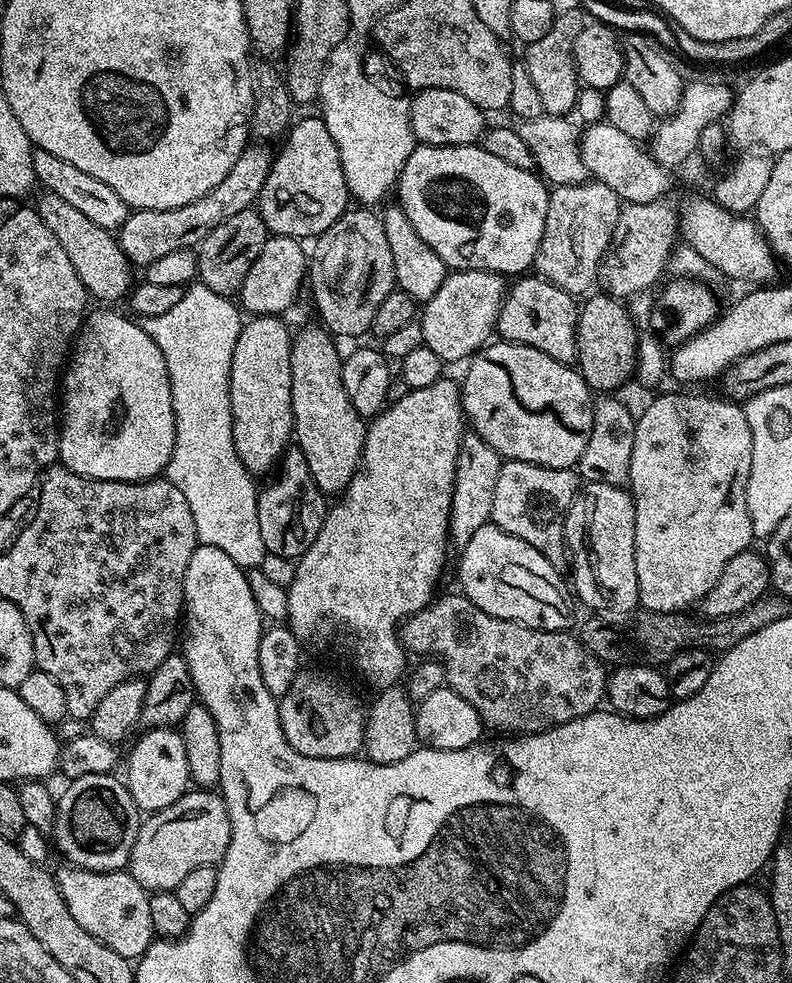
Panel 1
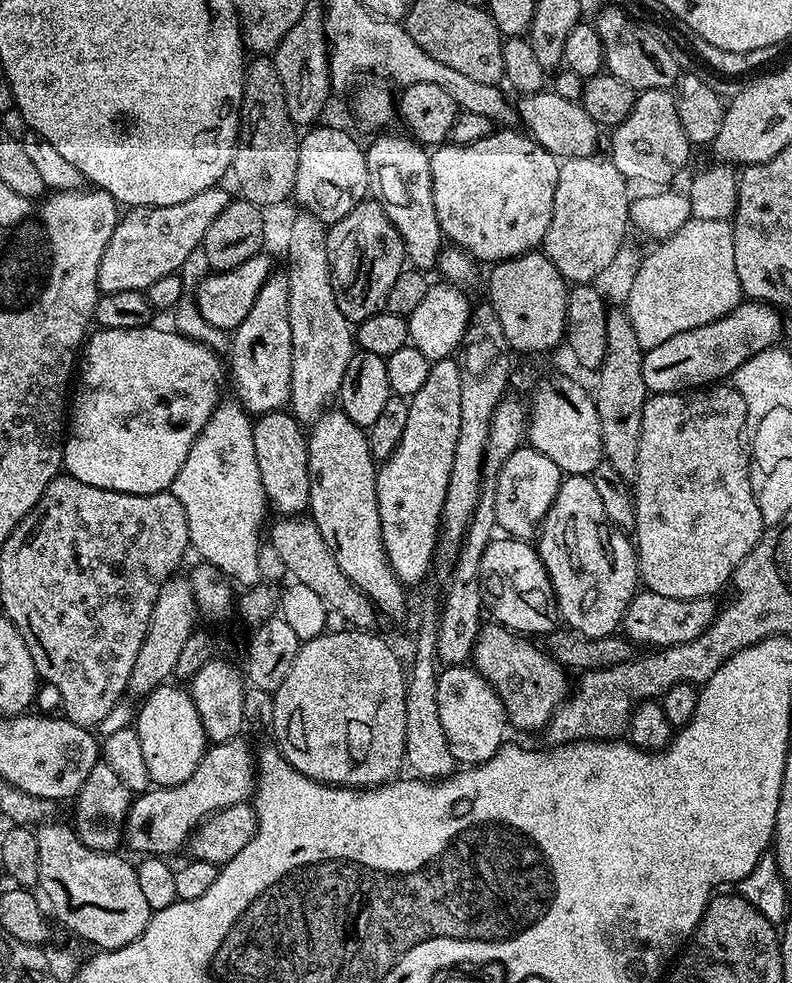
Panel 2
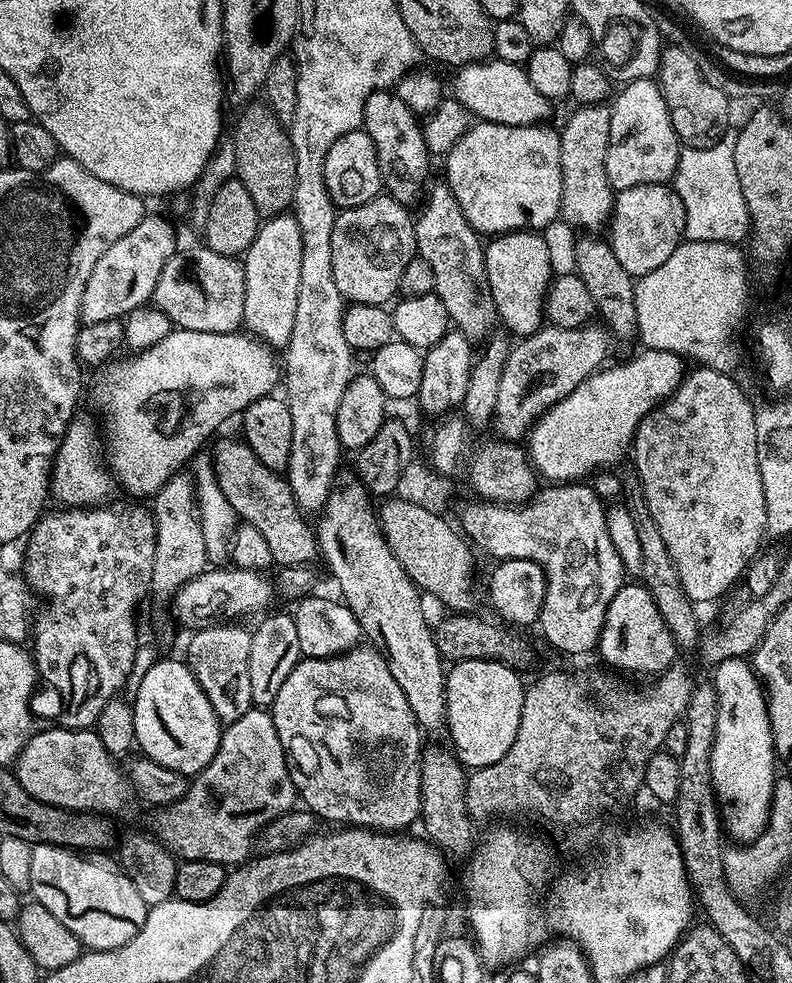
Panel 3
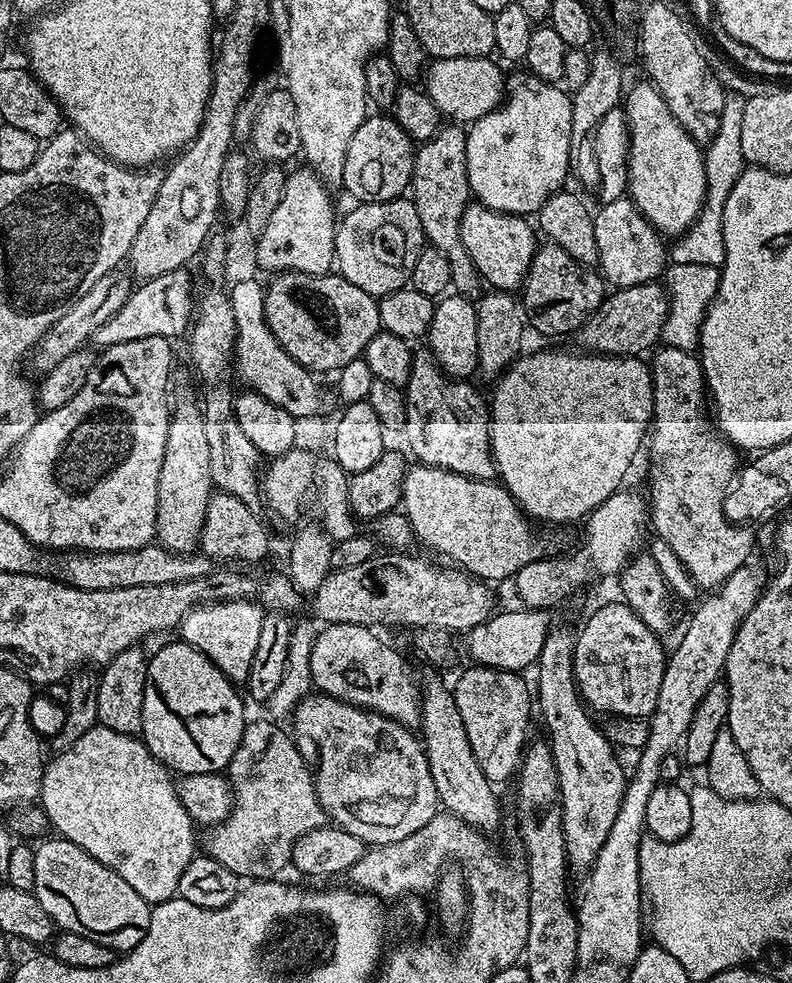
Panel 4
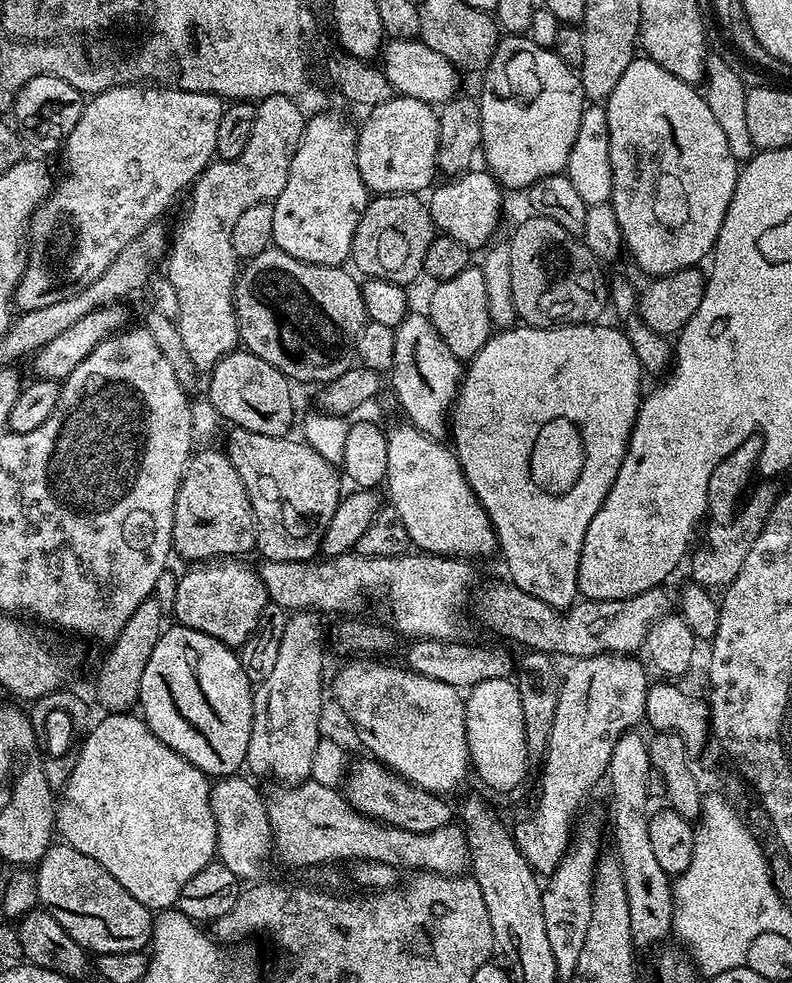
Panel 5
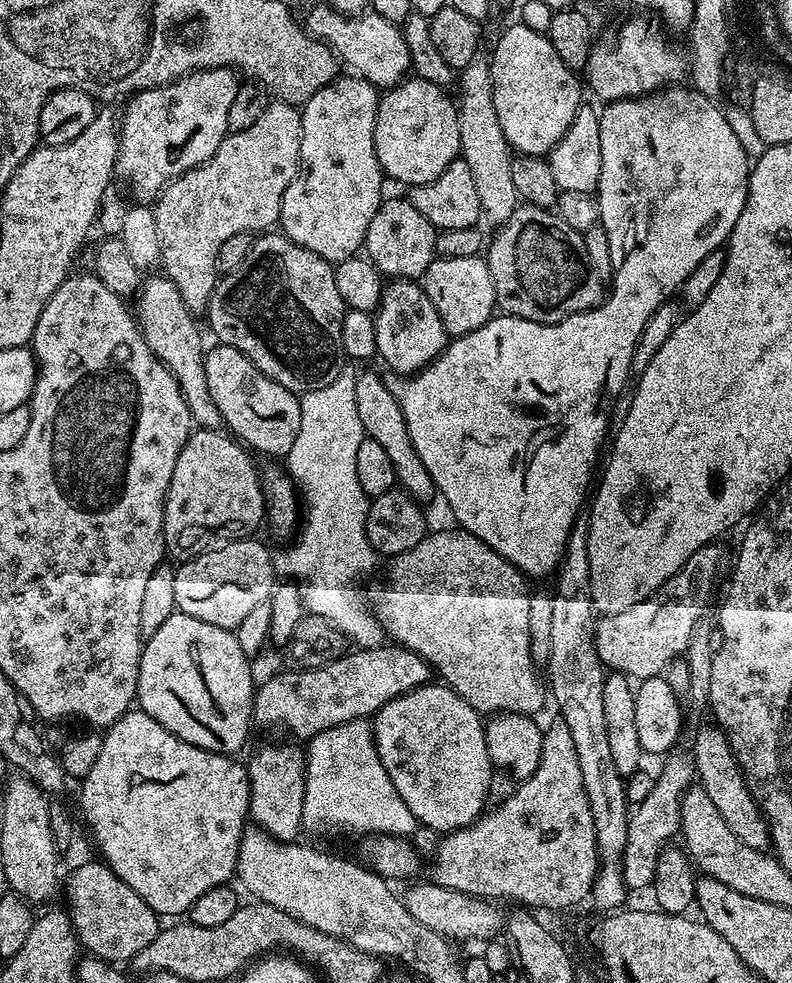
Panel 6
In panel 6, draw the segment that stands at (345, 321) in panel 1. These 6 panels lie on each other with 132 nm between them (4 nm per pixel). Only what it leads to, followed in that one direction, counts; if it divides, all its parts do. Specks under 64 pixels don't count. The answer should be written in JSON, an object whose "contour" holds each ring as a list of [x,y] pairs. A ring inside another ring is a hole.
{"contour":[[[407,198],[385,199],[366,230],[363,251],[377,272],[385,277],[416,280],[423,277],[426,266],[430,266],[430,262],[437,259],[437,231],[429,220],[422,218],[422,214],[414,210]]]}

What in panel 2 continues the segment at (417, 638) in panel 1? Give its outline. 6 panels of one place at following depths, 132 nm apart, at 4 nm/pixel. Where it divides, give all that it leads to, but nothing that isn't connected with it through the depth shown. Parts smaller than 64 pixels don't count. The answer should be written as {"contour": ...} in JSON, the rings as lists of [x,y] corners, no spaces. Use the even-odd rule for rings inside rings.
{"contour":[[[303,515],[280,518],[277,521],[272,528],[270,543],[274,550],[278,550],[282,562],[286,562],[287,575],[295,583],[310,586],[310,590],[322,598],[329,613],[336,615],[337,612],[348,623],[345,625],[356,630],[375,629],[376,620],[378,621],[376,608],[368,601],[366,594],[362,594],[362,590],[358,590],[358,586],[354,586],[354,582],[342,574],[342,566],[334,562],[334,554],[330,554],[330,546],[326,546],[316,523]],[[495,622],[485,623],[479,632],[479,638],[473,648],[472,664],[476,671],[486,678],[487,682],[498,694],[507,712],[508,723],[515,730],[524,732],[540,731],[547,727],[553,714],[570,694],[569,673],[563,665],[557,663],[543,648],[537,648],[527,637],[513,632],[501,624]]]}

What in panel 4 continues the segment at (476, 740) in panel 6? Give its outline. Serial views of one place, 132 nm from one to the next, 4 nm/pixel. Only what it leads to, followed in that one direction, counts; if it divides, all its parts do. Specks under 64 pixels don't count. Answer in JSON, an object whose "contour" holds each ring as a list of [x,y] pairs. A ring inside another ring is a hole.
{"contour":[[[330,624],[316,634],[310,654],[310,674],[313,685],[323,695],[345,700],[358,708],[377,712],[397,720],[399,724],[416,726],[420,723],[421,685],[416,684],[412,668],[383,640],[375,636],[366,624]]]}

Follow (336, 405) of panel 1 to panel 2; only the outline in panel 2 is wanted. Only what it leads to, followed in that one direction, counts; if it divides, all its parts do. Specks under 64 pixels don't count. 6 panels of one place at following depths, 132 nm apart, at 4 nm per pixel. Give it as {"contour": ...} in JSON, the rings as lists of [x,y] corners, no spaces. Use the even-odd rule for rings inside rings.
{"contour":[[[339,410],[323,412],[315,424],[311,425],[308,437],[308,465],[310,466],[310,502],[308,512],[310,519],[316,523],[326,546],[330,546],[330,554],[334,554],[334,562],[342,566],[342,574],[366,594],[366,598],[381,617],[389,616],[392,620],[400,620],[408,612],[408,596],[406,586],[396,575],[388,561],[384,549],[384,535],[380,521],[380,507],[376,493],[377,461],[372,458],[368,445],[368,434],[346,414]]]}

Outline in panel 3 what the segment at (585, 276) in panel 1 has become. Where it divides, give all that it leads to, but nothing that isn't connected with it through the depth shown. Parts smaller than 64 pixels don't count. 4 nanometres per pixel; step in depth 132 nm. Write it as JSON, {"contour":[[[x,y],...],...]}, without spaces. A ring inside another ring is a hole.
{"contour":[[[581,104],[568,116],[560,133],[560,161],[562,162],[562,220],[585,233],[596,234],[612,218],[614,189],[606,178],[606,146],[610,138],[611,107],[603,104]]]}

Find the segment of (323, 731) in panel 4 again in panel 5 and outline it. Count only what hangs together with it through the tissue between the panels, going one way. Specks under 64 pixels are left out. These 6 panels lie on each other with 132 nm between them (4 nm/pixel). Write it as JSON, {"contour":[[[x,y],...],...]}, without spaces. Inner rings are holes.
{"contour":[[[375,758],[364,759],[368,760],[360,760],[357,764],[355,761],[346,772],[346,799],[362,815],[411,832],[433,832],[453,819],[454,808],[447,804],[447,799],[414,786],[409,780],[403,780],[398,773]]]}

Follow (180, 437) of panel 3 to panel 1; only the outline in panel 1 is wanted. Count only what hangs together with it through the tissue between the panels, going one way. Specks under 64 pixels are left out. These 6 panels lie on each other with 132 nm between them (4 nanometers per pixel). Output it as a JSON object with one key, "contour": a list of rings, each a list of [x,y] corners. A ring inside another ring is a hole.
{"contour":[[[100,306],[97,312],[89,311],[84,317],[84,323],[80,325],[75,341],[70,349],[70,359],[66,364],[66,371],[62,376],[62,419],[58,424],[60,437],[59,463],[69,468],[74,474],[85,476],[91,480],[155,480],[167,469],[170,462],[170,454],[174,450],[174,434],[176,423],[174,422],[174,406],[170,394],[170,378],[166,370],[166,358],[162,350],[150,338],[147,329],[135,319],[127,320],[120,312],[115,312],[115,307]]]}

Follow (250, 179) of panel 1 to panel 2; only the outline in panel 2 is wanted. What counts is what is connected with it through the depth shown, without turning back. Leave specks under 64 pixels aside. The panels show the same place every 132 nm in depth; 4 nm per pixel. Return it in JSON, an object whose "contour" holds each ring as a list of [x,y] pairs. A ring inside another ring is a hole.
{"contour":[[[217,186],[207,188],[202,194],[194,194],[194,198],[186,198],[186,202],[178,202],[174,206],[125,211],[116,222],[114,234],[110,234],[110,242],[106,242],[106,250],[98,266],[101,293],[118,290],[147,293],[158,278],[179,273],[186,258],[193,256],[203,245],[210,222],[226,210],[229,199],[230,193],[224,186]]]}

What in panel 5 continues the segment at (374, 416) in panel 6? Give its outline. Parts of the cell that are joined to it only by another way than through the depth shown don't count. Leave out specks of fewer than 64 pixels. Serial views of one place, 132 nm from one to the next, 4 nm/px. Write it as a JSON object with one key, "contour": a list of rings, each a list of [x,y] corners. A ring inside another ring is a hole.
{"contour":[[[407,422],[396,424],[387,429],[386,438],[386,489],[390,506],[398,510],[398,518],[406,525],[406,534],[413,545],[416,544],[421,553],[438,556],[458,556],[473,558],[481,552],[488,556],[497,547],[496,532],[484,507],[476,500],[476,495],[470,490],[466,478],[462,474],[460,464],[451,447],[440,445],[439,439],[426,436],[422,430]]]}

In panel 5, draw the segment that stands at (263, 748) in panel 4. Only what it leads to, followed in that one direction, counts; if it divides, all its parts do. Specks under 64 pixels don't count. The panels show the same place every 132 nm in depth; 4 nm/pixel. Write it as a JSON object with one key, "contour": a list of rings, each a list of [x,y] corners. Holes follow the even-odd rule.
{"contour":[[[311,778],[279,790],[273,800],[271,797],[267,801],[272,846],[275,859],[292,868],[312,868],[335,860],[369,860],[397,870],[412,868],[408,870],[459,876],[469,867],[468,842],[459,823],[450,822],[433,832],[402,830],[362,815],[348,803],[343,791],[322,786]]]}

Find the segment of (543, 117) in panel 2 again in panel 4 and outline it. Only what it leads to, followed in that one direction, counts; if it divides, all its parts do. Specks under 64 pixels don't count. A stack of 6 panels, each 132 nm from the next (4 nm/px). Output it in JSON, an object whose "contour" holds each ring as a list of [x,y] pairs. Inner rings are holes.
{"contour":[[[475,56],[433,59],[427,65],[422,84],[441,117],[452,122],[471,122],[499,109],[506,95],[506,79],[494,61],[487,56]]]}

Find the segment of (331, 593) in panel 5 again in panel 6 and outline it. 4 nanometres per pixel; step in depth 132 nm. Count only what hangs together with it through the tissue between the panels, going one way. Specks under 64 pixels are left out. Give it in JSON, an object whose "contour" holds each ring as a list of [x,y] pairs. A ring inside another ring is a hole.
{"contour":[[[463,530],[456,532],[436,532],[429,531],[428,535],[414,546],[414,550],[406,550],[400,556],[391,557],[388,568],[388,581],[370,596],[370,604],[376,613],[376,621],[384,628],[385,635],[394,641],[401,648],[409,648],[414,654],[418,654],[432,668],[433,673],[449,688],[461,696],[474,710],[481,714],[501,714],[512,713],[514,715],[531,716],[537,715],[536,711],[546,700],[546,684],[538,673],[538,665],[532,660],[532,643],[530,642],[530,588],[527,588],[524,573],[518,571],[515,566],[502,554],[498,554],[486,542],[482,542],[474,534]]]}

